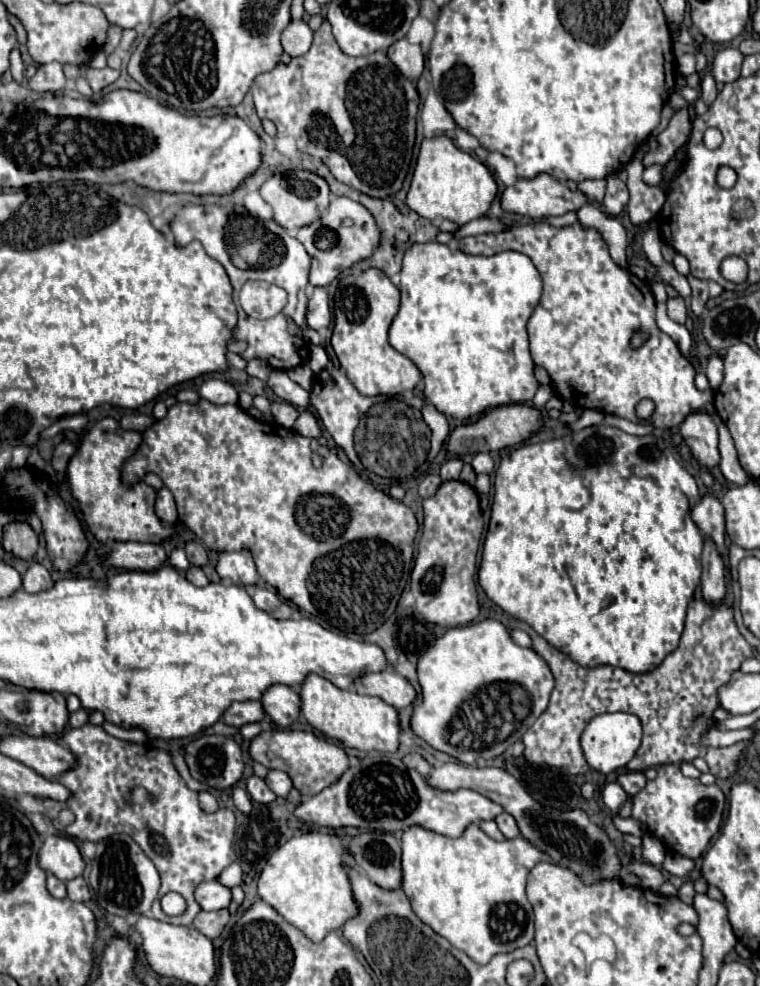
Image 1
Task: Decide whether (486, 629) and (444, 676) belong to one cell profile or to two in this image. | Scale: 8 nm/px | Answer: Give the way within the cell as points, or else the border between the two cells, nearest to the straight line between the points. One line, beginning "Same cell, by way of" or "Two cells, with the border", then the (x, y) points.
Same cell, by way of (489, 661)

